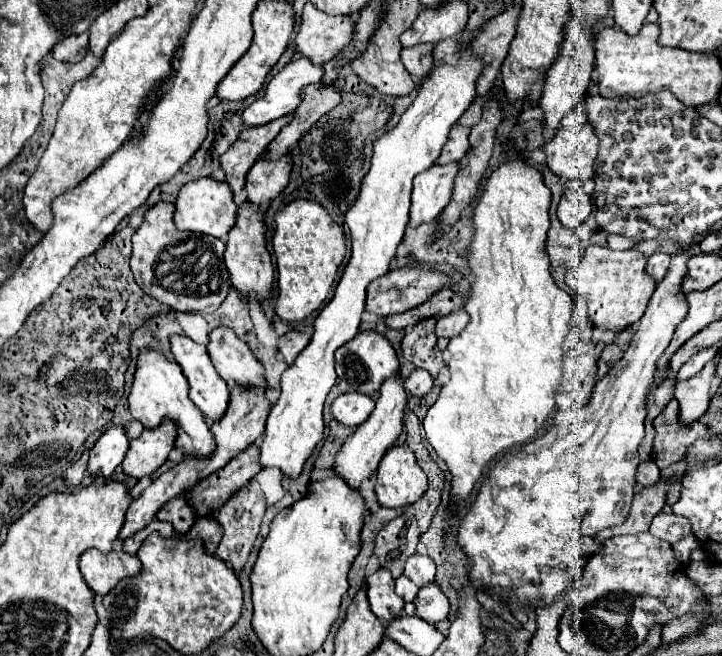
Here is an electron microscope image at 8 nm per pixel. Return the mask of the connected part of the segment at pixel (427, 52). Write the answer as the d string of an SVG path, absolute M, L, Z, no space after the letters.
M429 43L429 45L417 45L411 49L403 49L401 61L415 79L423 79L433 67L433 45Z

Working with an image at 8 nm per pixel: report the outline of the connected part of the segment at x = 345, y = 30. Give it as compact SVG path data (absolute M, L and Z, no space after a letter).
M307 3L295 37L295 51L309 57L315 65L323 65L351 41L353 29L355 25L349 15L327 15L313 3Z

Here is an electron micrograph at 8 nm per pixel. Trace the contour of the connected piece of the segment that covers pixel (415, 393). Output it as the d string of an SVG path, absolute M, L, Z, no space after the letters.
M415 369L409 377L405 377L403 385L405 385L405 393L409 393L409 397L423 397L425 393L431 391L433 379L431 379L429 373L423 373L421 369Z

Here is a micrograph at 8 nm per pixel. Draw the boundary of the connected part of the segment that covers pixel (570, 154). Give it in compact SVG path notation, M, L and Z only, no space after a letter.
M589 123L571 129L557 129L553 139L543 145L545 165L559 177L571 181L589 181L593 161L599 151L597 135Z

